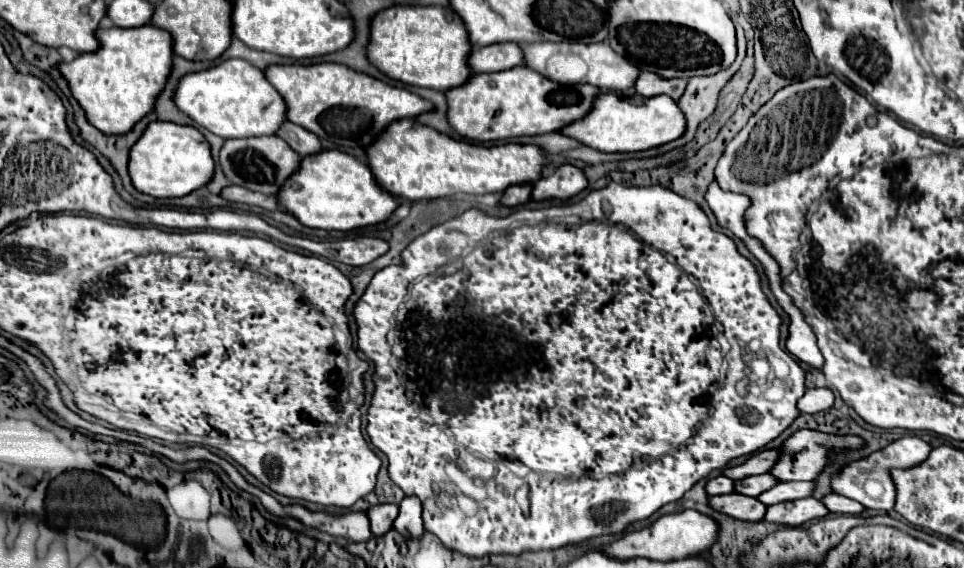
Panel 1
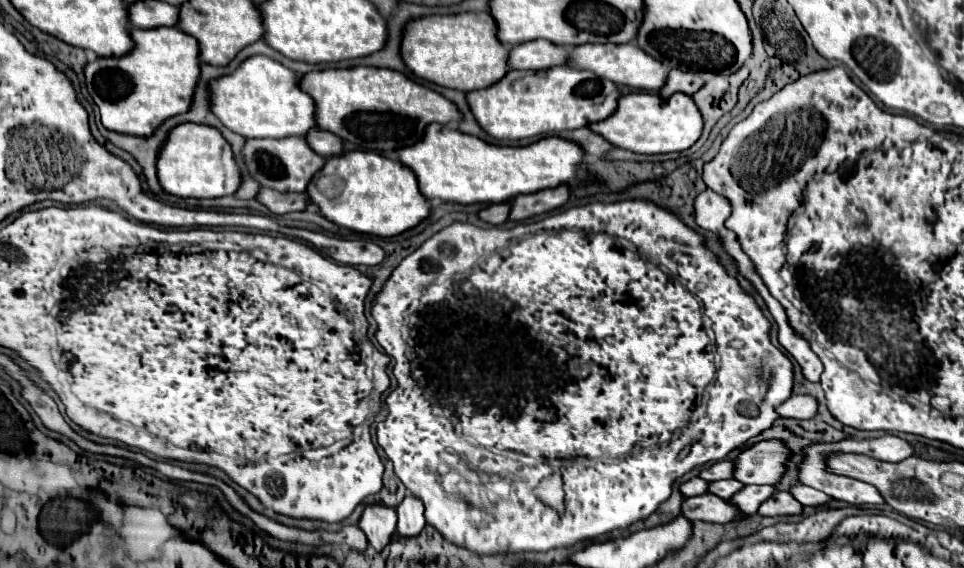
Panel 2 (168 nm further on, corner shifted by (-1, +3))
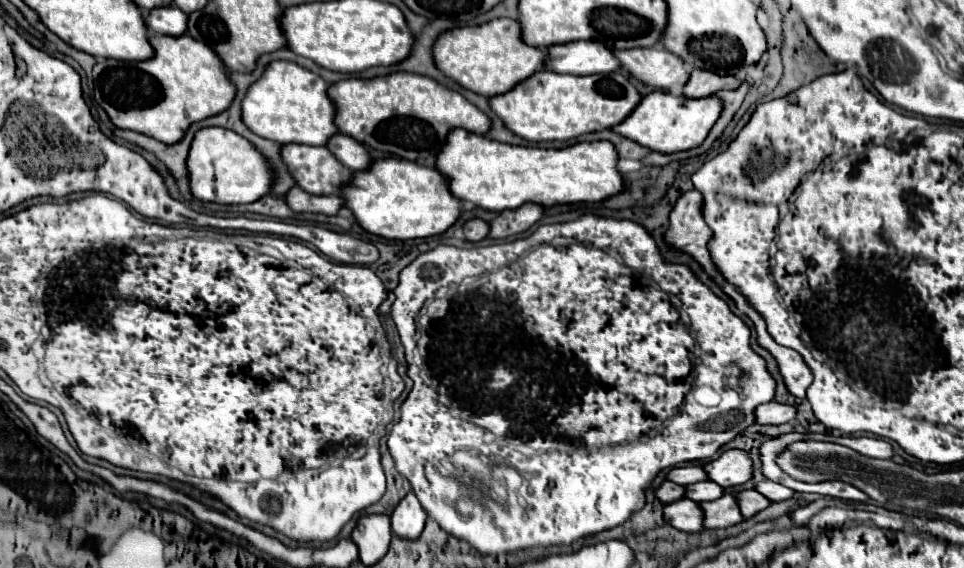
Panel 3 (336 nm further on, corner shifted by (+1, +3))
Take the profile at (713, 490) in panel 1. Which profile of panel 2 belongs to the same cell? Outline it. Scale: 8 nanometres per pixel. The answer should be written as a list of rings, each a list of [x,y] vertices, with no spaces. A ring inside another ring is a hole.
[[[692,478],[692,480],[688,480],[686,484],[680,486],[680,492],[690,498],[690,496],[698,496],[698,494],[708,492],[708,486],[710,486],[708,480],[704,480],[704,478]]]

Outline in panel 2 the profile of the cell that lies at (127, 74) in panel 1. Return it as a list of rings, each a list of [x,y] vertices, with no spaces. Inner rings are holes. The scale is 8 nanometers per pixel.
[[[160,26],[152,30],[132,28],[130,38],[134,48],[128,54],[120,58],[96,58],[84,66],[86,88],[100,108],[104,128],[134,136],[148,136],[166,118],[188,110],[200,76],[198,42],[176,26]]]

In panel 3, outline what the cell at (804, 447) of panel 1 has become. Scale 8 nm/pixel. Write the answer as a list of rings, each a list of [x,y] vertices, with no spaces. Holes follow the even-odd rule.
[[[726,450],[712,462],[702,464],[708,480],[722,488],[734,488],[752,478],[752,460],[742,450]]]

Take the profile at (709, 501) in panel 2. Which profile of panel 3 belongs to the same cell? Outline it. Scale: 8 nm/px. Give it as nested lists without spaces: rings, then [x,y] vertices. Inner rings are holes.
[[[680,498],[664,506],[664,520],[680,532],[700,532],[702,530],[702,510],[692,500]]]

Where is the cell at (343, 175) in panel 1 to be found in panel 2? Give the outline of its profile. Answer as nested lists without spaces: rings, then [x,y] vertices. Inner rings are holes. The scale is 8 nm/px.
[[[354,150],[330,156],[322,170],[318,170],[310,180],[306,196],[318,206],[318,214],[328,222],[382,238],[402,234],[430,214],[430,204],[420,194],[414,172],[400,162],[388,160],[374,152]]]

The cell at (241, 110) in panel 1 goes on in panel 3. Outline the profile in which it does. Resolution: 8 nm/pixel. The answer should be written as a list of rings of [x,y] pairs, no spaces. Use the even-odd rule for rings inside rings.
[[[272,62],[264,76],[250,86],[242,102],[242,118],[246,126],[262,138],[280,144],[326,146],[328,140],[338,134],[338,126],[334,124],[336,108],[330,102],[328,88],[330,84],[322,76],[294,62]]]

